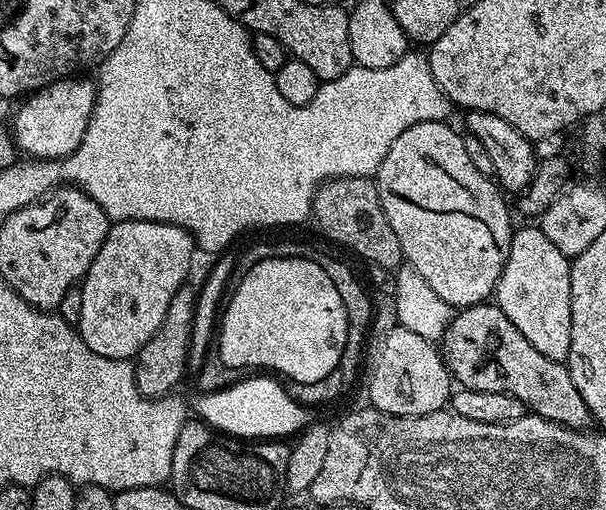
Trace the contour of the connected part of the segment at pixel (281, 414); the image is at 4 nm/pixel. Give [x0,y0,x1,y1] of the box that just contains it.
[197,377,308,441]

